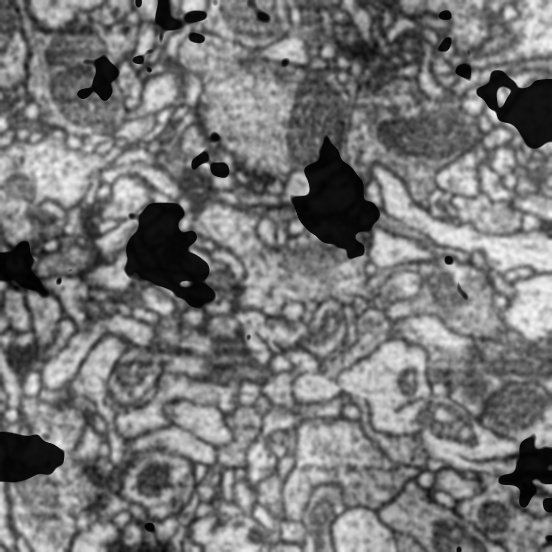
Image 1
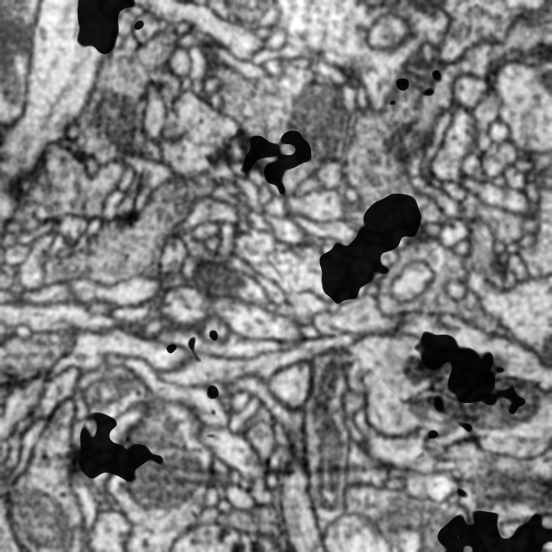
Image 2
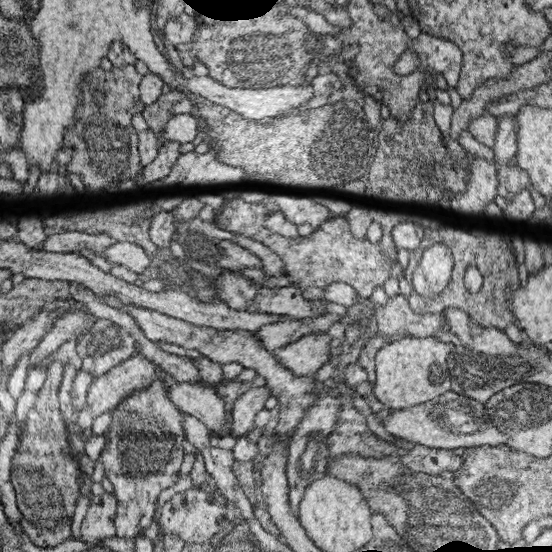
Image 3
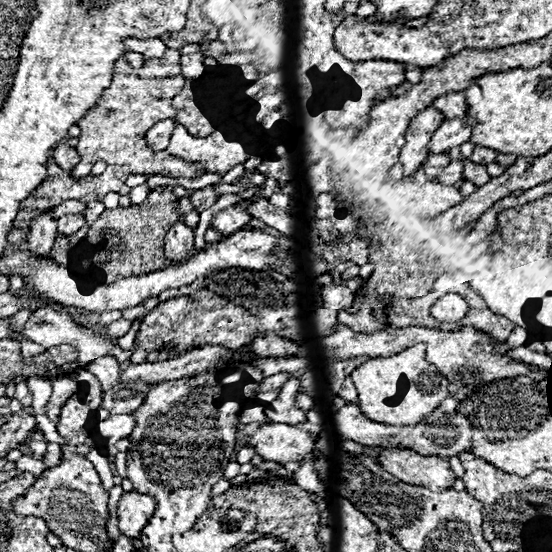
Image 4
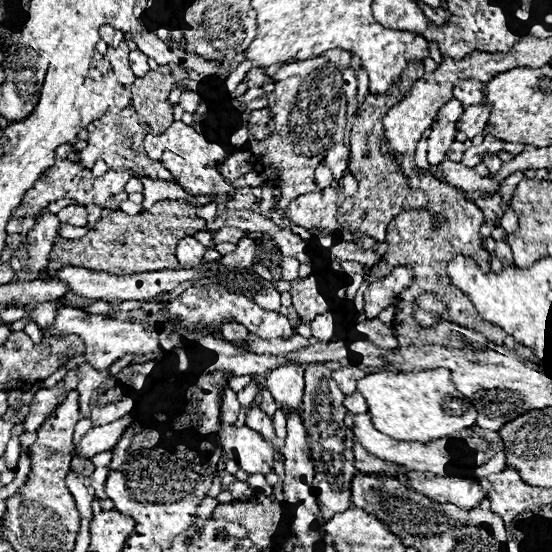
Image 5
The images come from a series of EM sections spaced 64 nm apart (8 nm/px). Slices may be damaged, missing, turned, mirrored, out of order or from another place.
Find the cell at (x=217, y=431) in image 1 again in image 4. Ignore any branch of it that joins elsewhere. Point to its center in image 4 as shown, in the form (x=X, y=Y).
(x=280, y=443)

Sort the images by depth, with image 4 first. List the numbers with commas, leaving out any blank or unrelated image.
4, 5, 2, 3, 1

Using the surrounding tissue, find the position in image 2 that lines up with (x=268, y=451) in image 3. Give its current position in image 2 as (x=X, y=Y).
(x=289, y=492)

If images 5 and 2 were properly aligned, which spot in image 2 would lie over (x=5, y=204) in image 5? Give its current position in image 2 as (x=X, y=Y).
(x=2, y=217)

